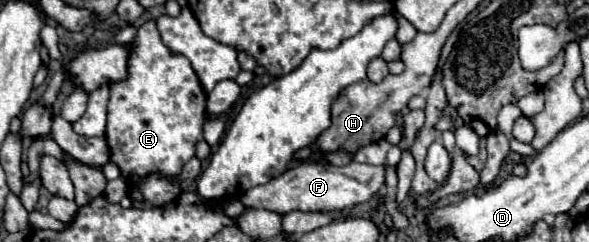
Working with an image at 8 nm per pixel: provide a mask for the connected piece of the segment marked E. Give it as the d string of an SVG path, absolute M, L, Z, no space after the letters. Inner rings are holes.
M149 20L143 26L139 26L127 60L127 78L121 82L109 82L109 90L111 96L107 106L109 112L105 140L109 146L109 160L121 170L121 178L133 182L135 176L145 178L149 174L159 174L167 178L179 174L183 164L195 156L197 142L203 140L203 124L207 120L207 96L191 62L183 54L173 54L161 42L155 20Z

